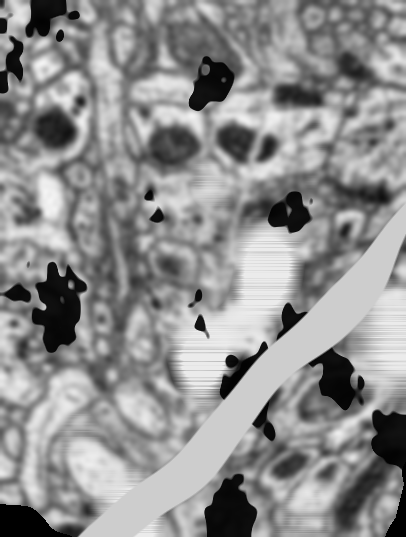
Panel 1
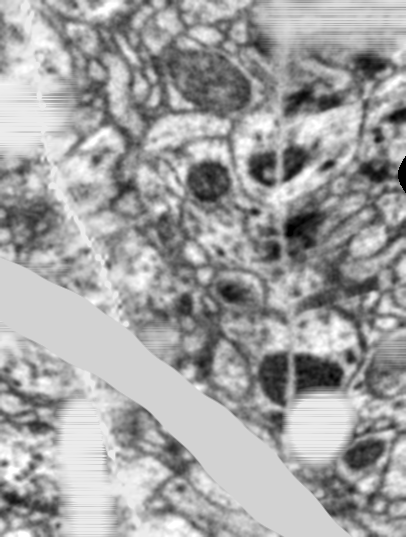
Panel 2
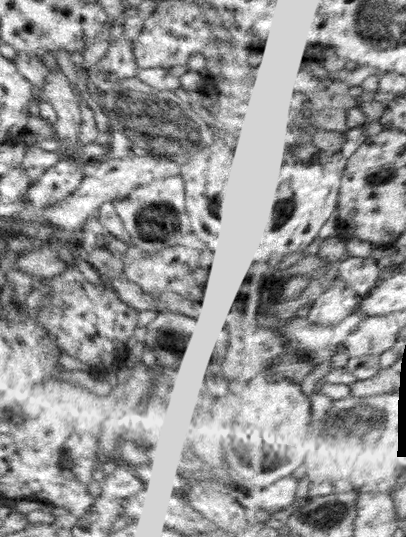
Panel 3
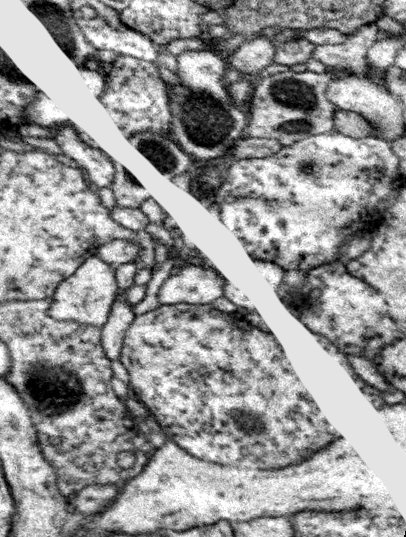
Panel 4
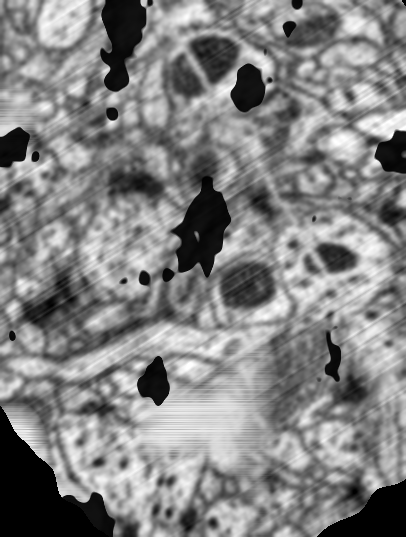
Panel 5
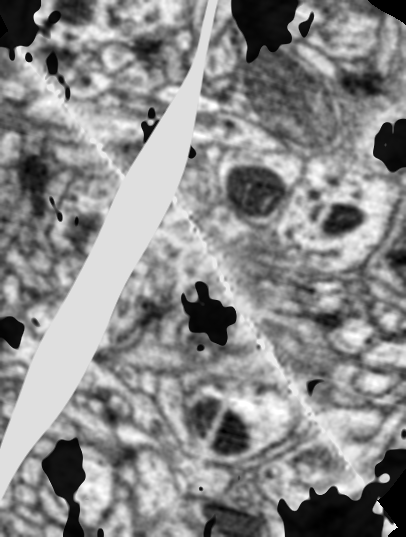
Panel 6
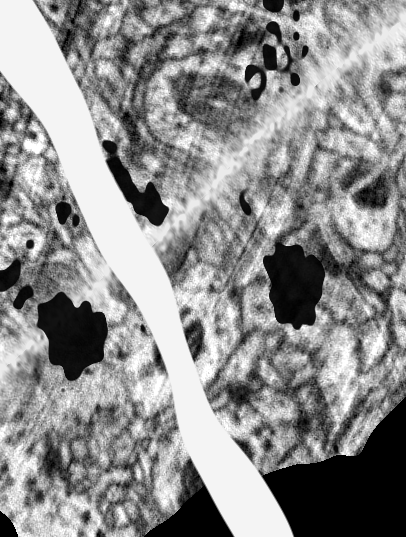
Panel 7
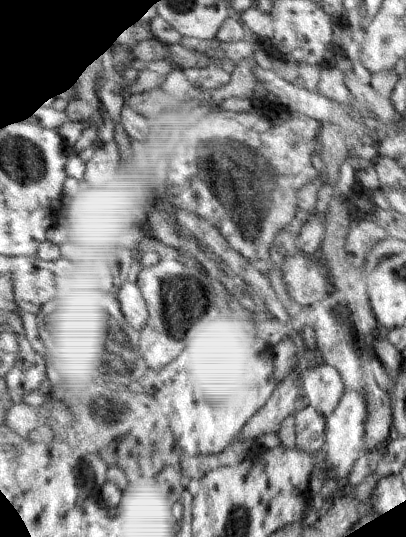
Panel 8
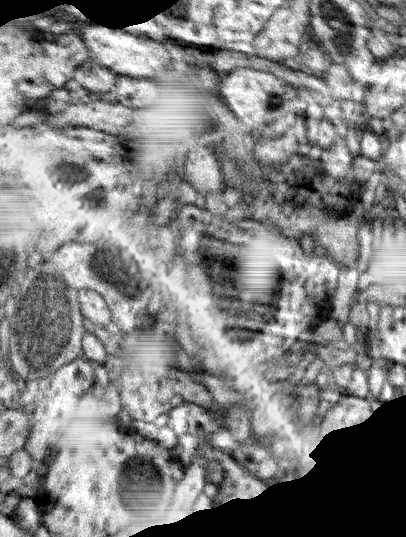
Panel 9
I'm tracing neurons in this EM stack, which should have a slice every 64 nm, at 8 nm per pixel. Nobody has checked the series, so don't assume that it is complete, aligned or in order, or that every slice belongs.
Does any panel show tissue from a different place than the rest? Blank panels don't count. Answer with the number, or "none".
4

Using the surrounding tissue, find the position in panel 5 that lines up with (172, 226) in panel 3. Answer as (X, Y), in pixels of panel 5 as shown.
(258, 273)

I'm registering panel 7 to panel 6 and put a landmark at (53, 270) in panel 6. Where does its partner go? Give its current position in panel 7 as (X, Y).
(236, 61)

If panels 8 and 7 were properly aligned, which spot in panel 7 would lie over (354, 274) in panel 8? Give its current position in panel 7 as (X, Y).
(321, 202)

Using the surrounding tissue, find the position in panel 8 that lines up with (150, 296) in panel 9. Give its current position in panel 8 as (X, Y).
(175, 270)

